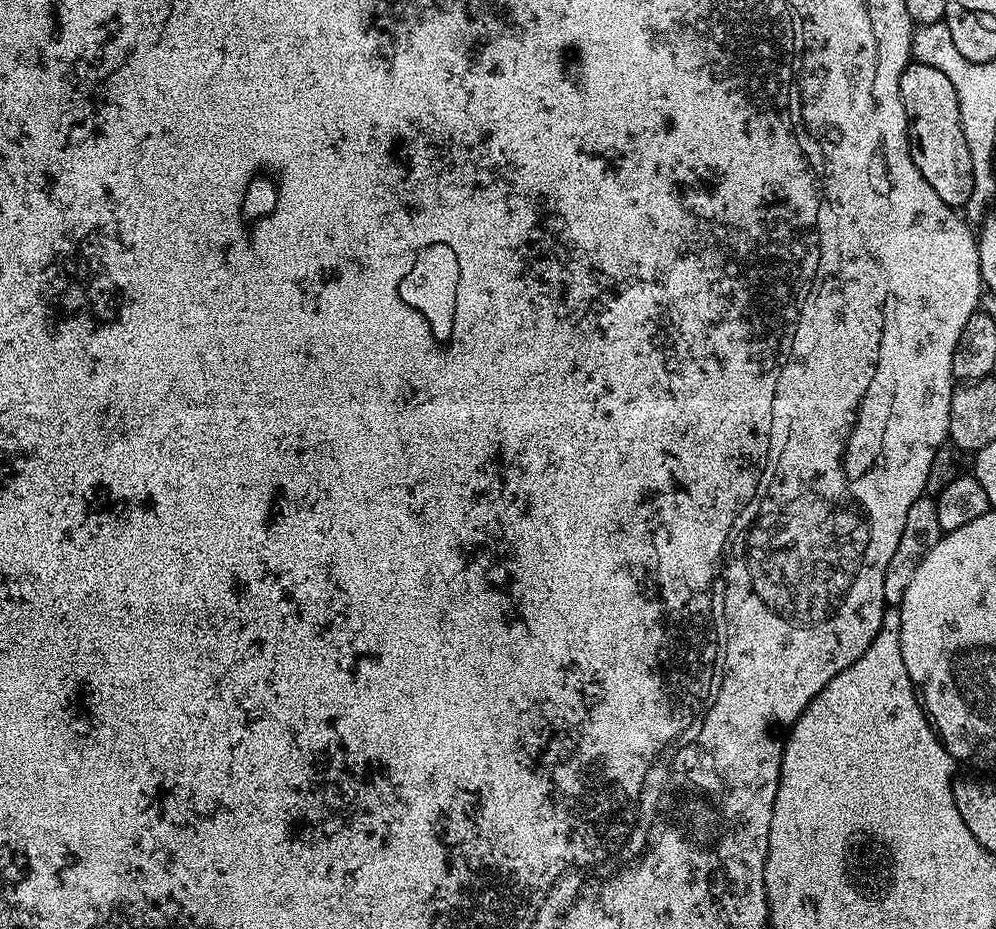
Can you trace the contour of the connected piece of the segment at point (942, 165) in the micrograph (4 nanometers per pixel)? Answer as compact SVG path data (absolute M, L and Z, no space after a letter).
M910 62L902 70L900 83L902 106L908 115L908 152L914 158L914 166L934 186L934 194L951 208L963 209L974 187L974 169L970 162L970 149L966 147L966 134L962 134L962 122L958 114L958 94L942 70Z

